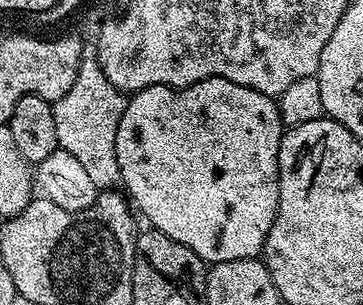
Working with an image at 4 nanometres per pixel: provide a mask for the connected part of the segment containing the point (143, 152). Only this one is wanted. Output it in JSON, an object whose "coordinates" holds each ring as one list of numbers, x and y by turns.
{"coordinates":[[211,76,205,80,199,80,197,84,175,90,167,88,165,84,155,84,135,93,125,103,124,113,118,122,118,130,114,138,114,150,120,167,120,184,123,191,130,197,135,211,141,217,144,215,151,227,157,228,159,232,170,238,174,238,174,242,182,242,182,246,194,250,194,254,198,254,201,260,209,265,241,260,242,258,256,258,263,253,264,243,270,234,270,226,274,222,278,210,278,198,280,197,278,150,280,149,281,135,282,123,277,101,258,90,250,90,238,82,230,82,221,76]]}

